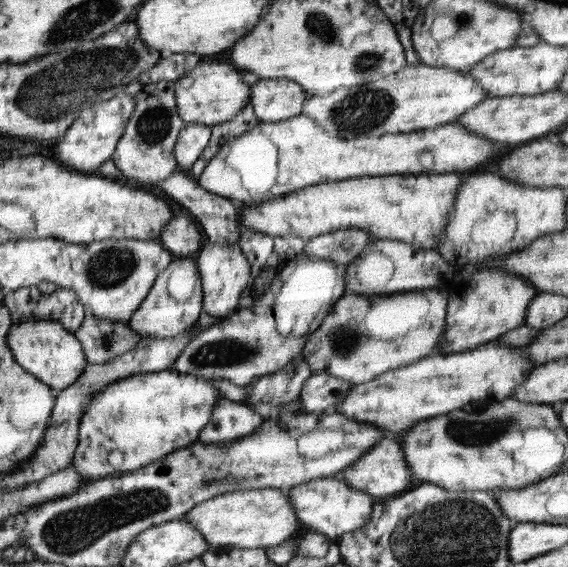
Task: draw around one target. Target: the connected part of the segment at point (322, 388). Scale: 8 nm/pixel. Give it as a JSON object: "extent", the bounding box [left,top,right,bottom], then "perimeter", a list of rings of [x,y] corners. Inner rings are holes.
{"extent":[300,373,353,413],"perimeter":[[[324,373],[314,374],[305,381],[300,392],[302,413],[330,412],[335,409],[351,391],[353,383],[336,377],[328,377]]]}

